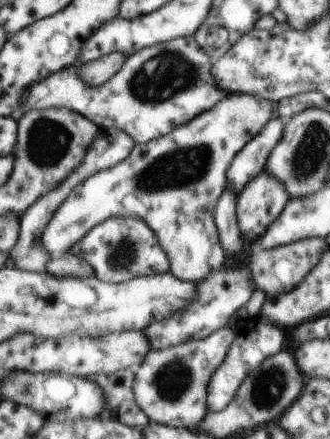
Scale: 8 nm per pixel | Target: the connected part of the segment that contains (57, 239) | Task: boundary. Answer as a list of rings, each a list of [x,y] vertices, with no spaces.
[[[229,94],[208,111],[209,113],[203,112],[193,121],[167,135],[144,144],[136,144],[125,161],[104,169],[79,184],[46,227],[42,239],[44,246],[55,256],[66,253],[96,225],[110,217],[135,216],[144,219],[155,235],[158,235],[159,243],[168,253],[170,271],[178,278],[197,284],[211,272],[221,270],[225,255],[215,224],[216,201],[227,185],[227,173],[232,160],[239,154],[240,149],[248,144],[253,136],[259,135],[261,128],[275,117],[275,103],[253,94]]]

